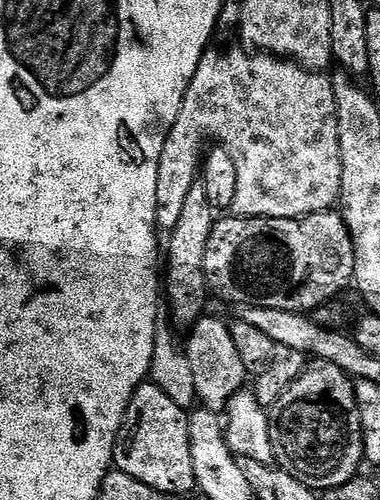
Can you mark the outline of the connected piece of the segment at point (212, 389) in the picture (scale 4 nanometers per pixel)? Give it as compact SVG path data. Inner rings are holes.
M203 316L200 321L196 323L188 334L188 338L185 342L185 351L188 356L188 363L191 366L191 376L194 377L196 394L198 401L204 406L204 409L210 410L213 413L222 413L231 396L237 393L238 390L244 387L245 374L248 374L249 370L242 362L242 357L239 356L239 350L234 344L234 340L231 337L228 323L226 321L221 322L217 318L209 318L210 316Z

